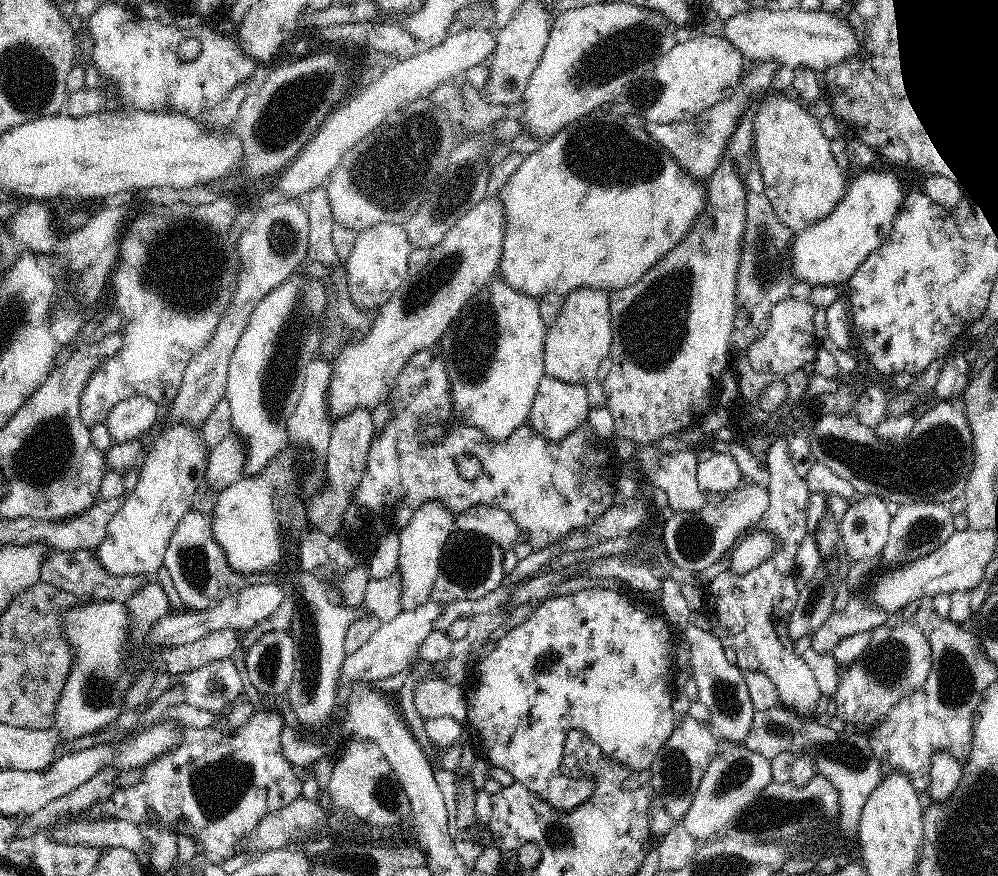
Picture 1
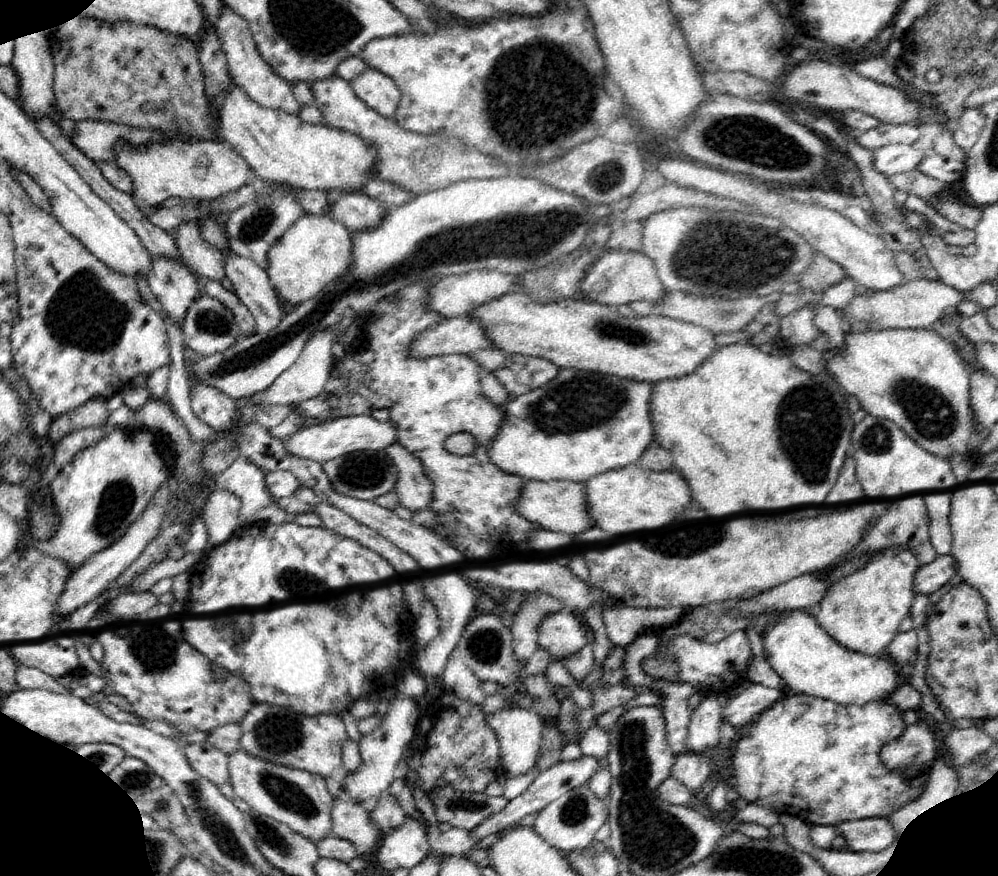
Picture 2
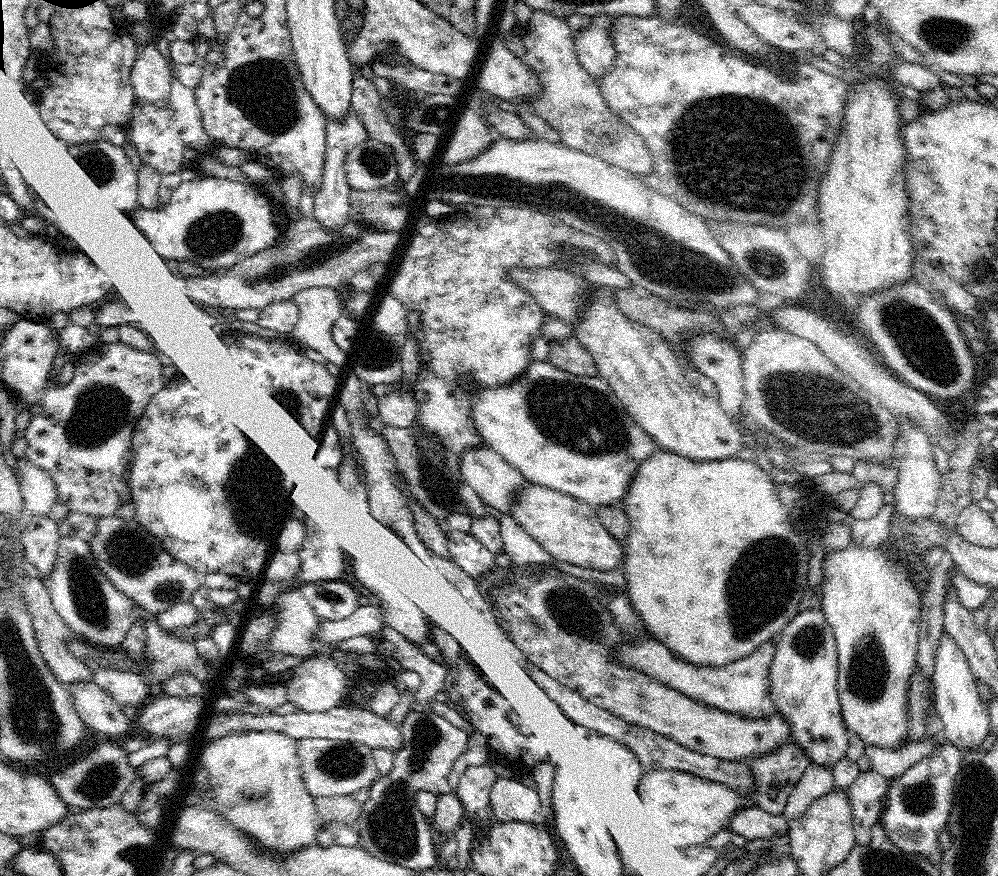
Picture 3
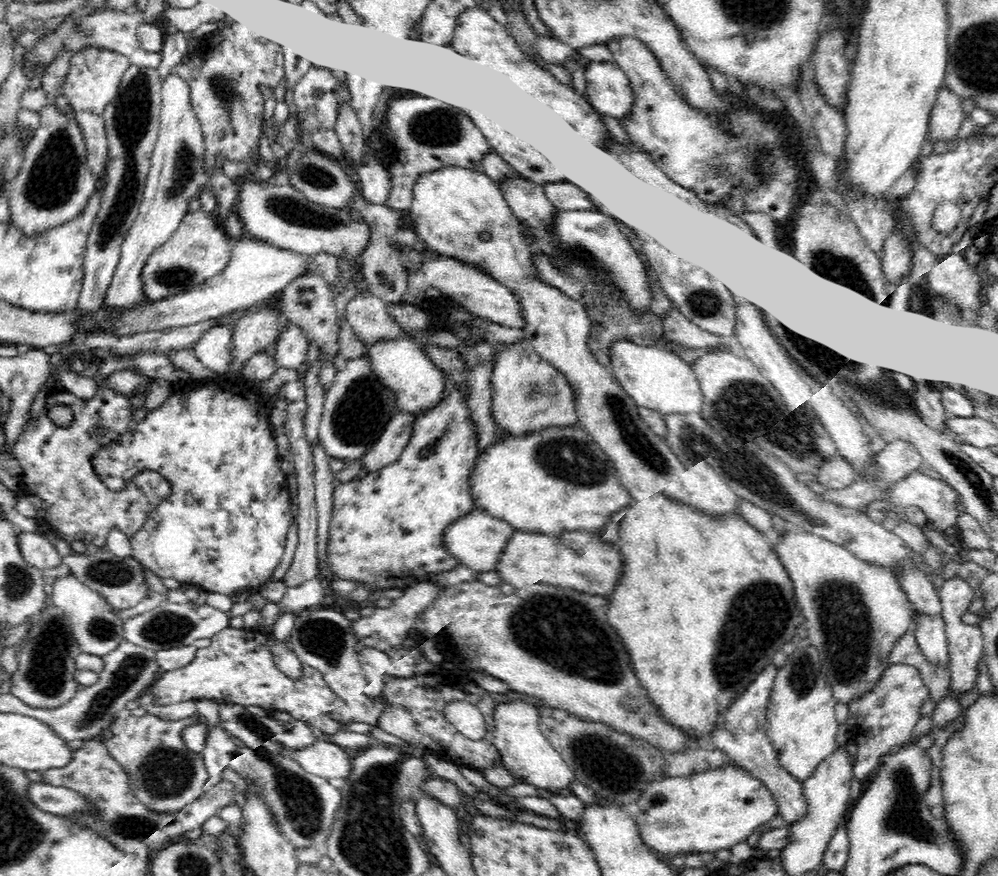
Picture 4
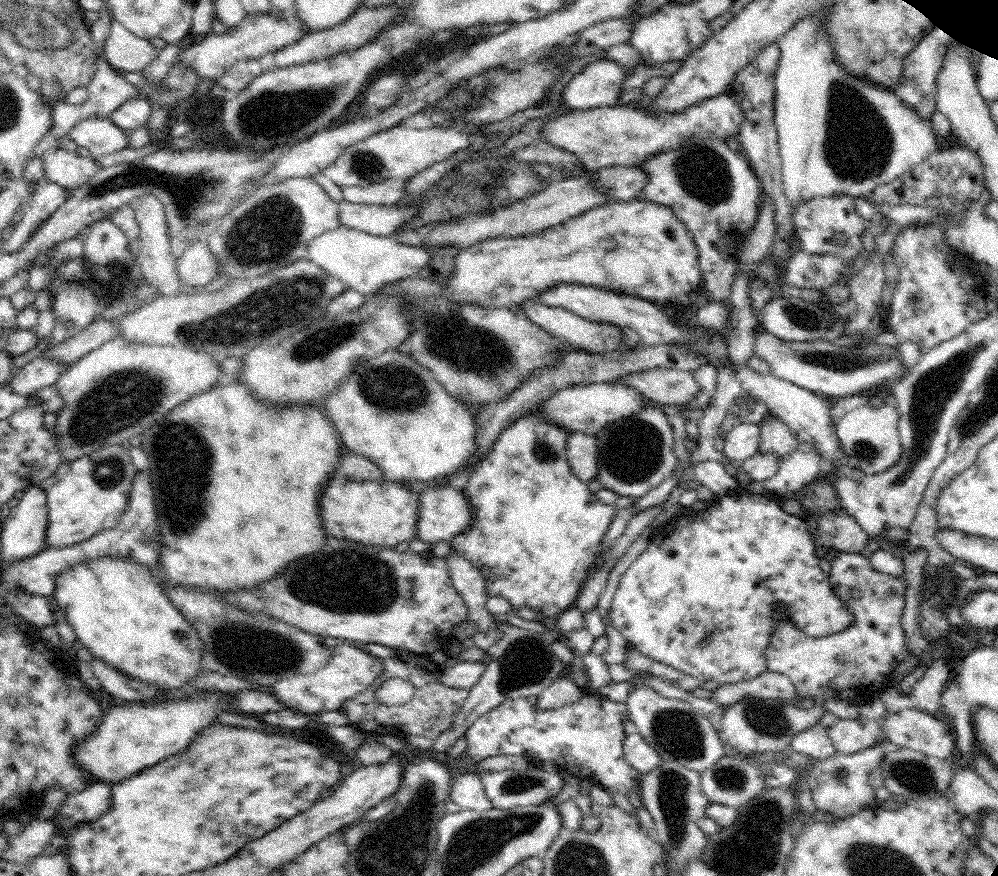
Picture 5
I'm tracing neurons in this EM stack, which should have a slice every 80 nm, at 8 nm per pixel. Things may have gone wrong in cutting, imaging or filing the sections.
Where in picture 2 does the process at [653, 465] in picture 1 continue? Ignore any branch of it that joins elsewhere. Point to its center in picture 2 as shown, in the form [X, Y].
[524, 640]

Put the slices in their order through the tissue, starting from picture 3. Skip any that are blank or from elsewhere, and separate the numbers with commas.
3, 2, 1, 4, 5

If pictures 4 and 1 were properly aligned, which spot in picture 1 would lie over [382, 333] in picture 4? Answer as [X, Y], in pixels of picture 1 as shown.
[400, 571]

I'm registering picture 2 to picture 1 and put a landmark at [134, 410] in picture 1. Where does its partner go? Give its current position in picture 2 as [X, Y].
[386, 98]

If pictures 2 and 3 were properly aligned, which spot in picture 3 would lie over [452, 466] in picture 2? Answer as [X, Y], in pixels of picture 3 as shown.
[444, 398]

